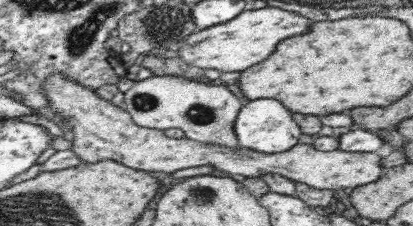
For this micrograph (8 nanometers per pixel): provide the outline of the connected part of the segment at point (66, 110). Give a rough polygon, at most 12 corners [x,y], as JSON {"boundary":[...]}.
{"boundary":[[60,76],[43,83],[85,163],[232,177],[316,189],[376,181],[375,152],[297,143],[262,153],[170,138]]}

